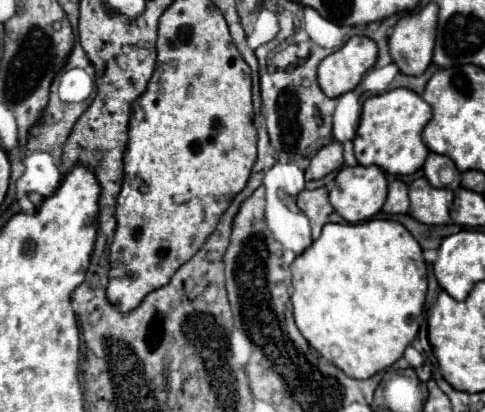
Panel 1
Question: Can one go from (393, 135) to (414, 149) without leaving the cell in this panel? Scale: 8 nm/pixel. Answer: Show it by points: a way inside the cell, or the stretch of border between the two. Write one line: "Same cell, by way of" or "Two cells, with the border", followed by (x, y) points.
Same cell, by way of (417, 147)

